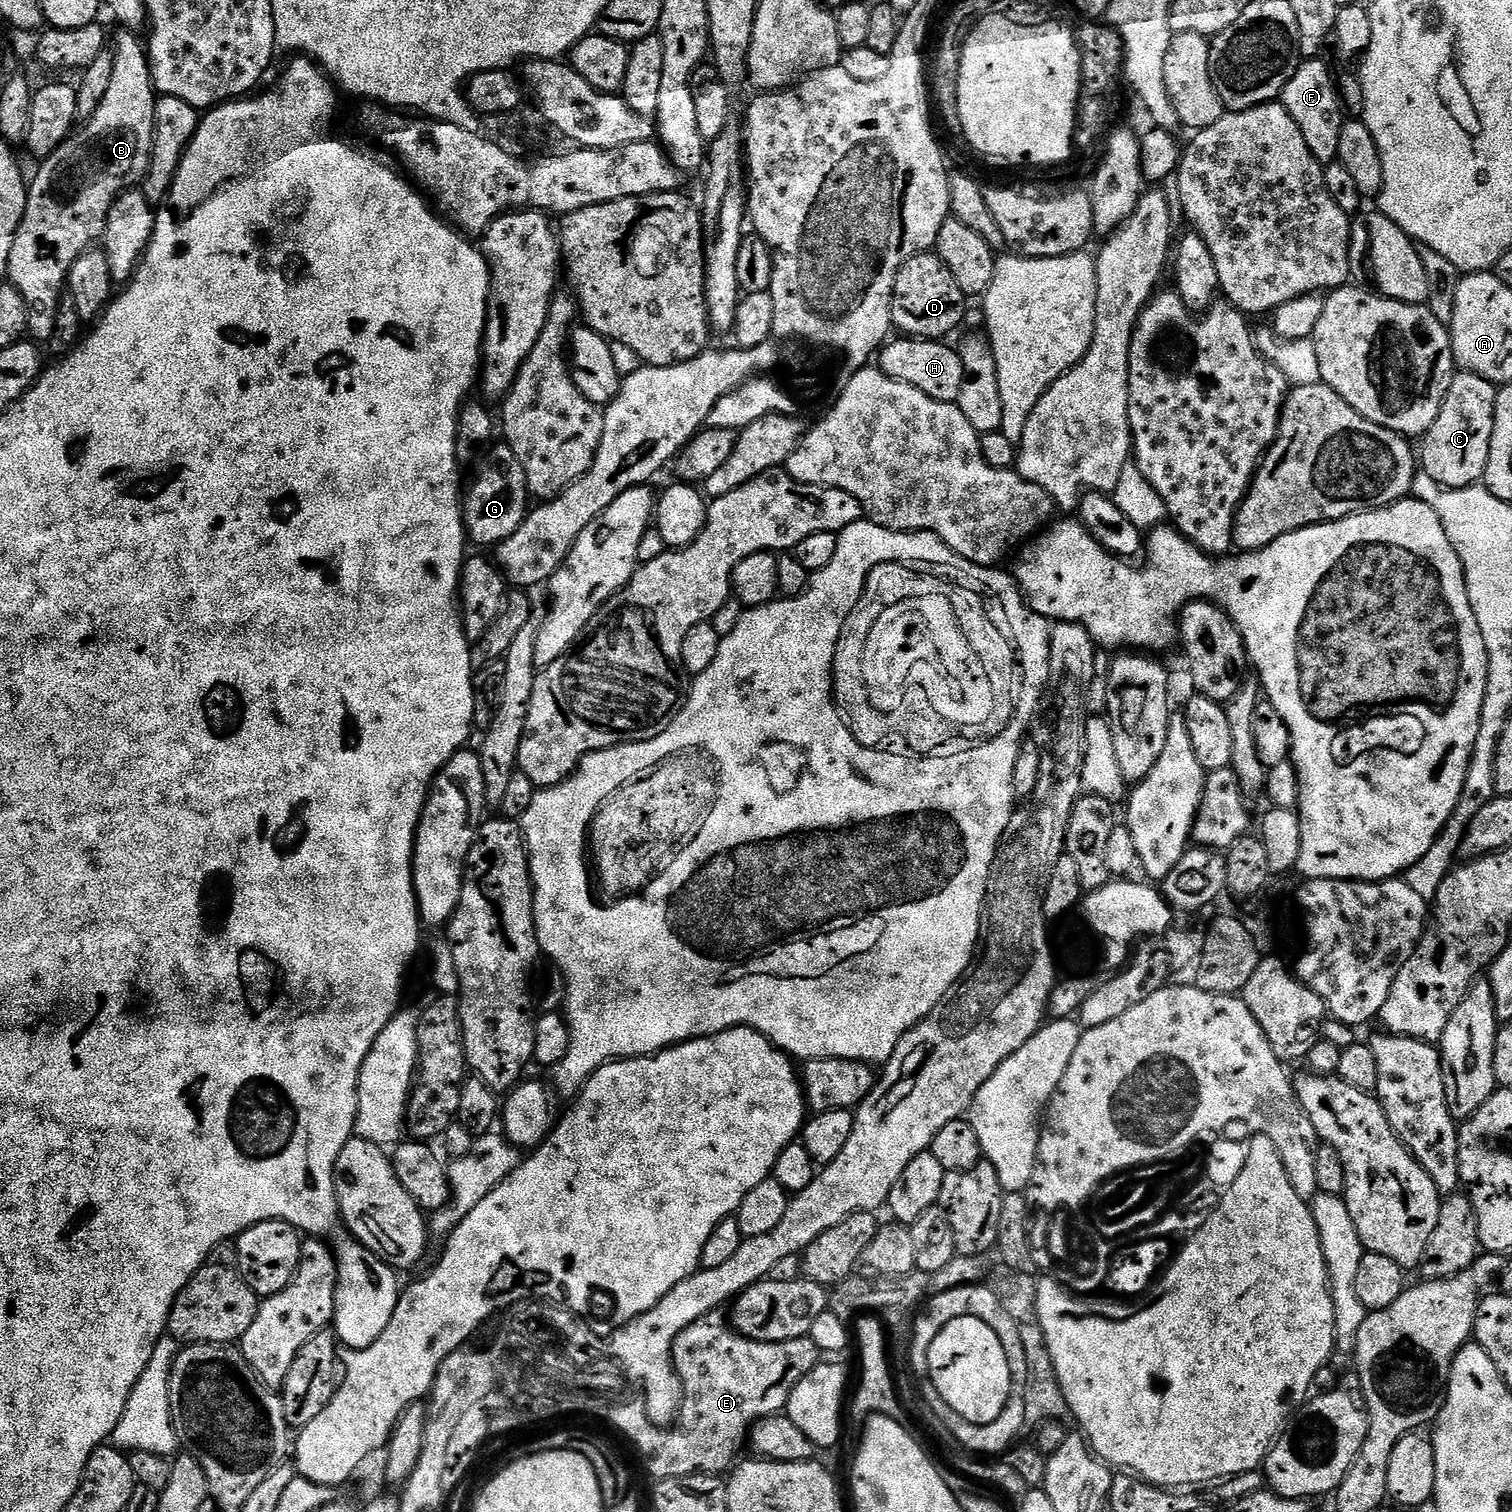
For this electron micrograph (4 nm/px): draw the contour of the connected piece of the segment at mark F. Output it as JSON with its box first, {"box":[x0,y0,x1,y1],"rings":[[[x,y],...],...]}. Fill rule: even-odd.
{"box":[1282,58,1346,165],"rings":[[[1308,58],[1301,63],[1300,69],[1286,82],[1282,103],[1294,118],[1298,130],[1302,130],[1302,139],[1310,146],[1310,154],[1318,158],[1322,165],[1331,164],[1338,154],[1338,137],[1342,134],[1342,126],[1346,113],[1340,103],[1337,81],[1332,80],[1332,72],[1323,64],[1323,59]]]}

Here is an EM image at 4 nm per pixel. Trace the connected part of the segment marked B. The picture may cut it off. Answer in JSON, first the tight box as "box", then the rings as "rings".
{"box":[6,30,158,342],"rings":[[[127,30],[119,34],[121,36],[114,40],[114,74],[110,74],[106,98],[102,98],[98,110],[83,125],[84,129],[81,127],[69,136],[62,146],[58,146],[58,150],[54,150],[54,154],[41,163],[44,165],[37,170],[36,177],[33,180],[31,177],[26,214],[16,231],[14,246],[10,246],[6,280],[25,299],[28,336],[36,342],[47,342],[54,334],[58,306],[68,283],[70,266],[74,266],[78,257],[101,239],[104,224],[116,199],[124,192],[143,185],[148,174],[154,146],[158,93],[152,82],[145,41]]]}

